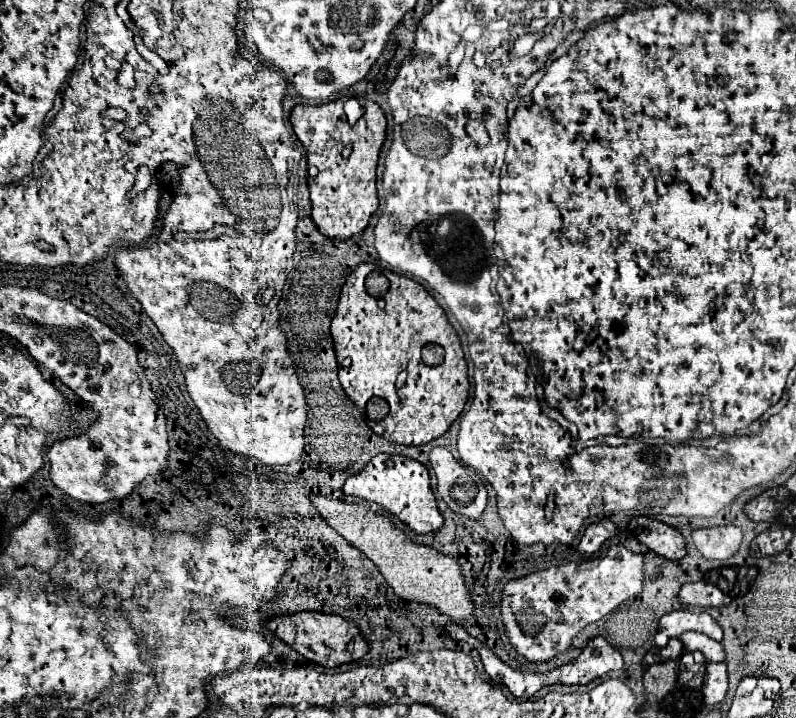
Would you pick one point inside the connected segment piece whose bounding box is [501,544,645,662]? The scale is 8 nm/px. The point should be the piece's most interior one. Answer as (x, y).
(543, 612)

